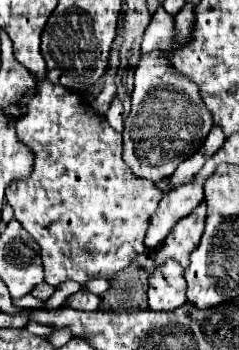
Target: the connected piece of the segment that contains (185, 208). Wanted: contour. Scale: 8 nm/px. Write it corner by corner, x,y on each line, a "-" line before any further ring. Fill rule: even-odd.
188,181
186,185
164,193
152,221
150,229
146,231
146,247
154,249
170,235
170,231
176,227
176,223
190,215
200,203
204,201
204,185
194,181

